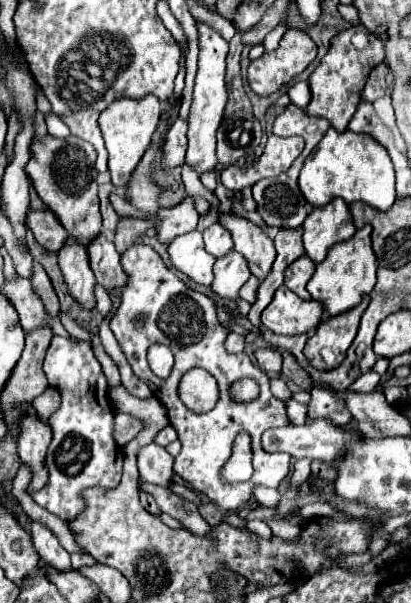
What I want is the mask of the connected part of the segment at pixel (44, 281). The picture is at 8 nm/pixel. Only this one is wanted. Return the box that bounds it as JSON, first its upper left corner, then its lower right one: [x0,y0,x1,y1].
[32,263,58,315]

